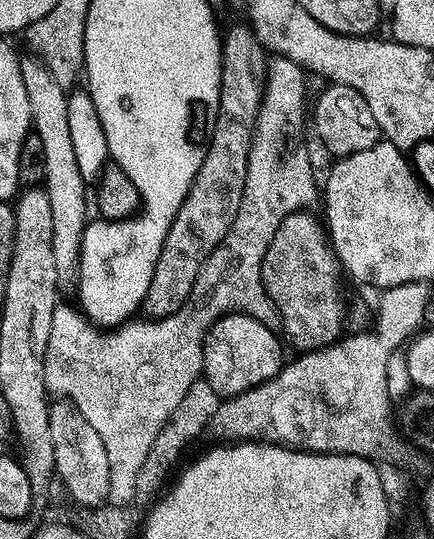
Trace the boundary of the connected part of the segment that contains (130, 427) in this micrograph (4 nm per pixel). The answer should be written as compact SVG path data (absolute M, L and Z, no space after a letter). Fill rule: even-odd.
M277 56L268 60L268 70L264 73L264 97L260 103L258 110L258 118L256 119L256 130L252 137L252 152L248 156L248 177L246 178L246 186L244 187L244 197L242 198L242 206L238 210L238 214L234 218L234 222L230 226L230 230L226 234L226 238L217 246L210 254L210 258L206 258L206 262L202 266L202 270L198 274L198 278L194 282L192 292L188 296L188 301L180 307L172 316L167 316L161 320L153 320L151 318L136 318L131 322L125 322L111 330L97 330L75 307L72 308L64 302L57 303L52 309L52 325L50 326L50 338L48 345L44 351L44 386L53 397L67 398L75 408L80 411L82 418L86 418L86 422L90 422L90 426L94 426L95 432L98 433L98 438L102 438L102 446L106 446L106 458L110 460L110 490L108 491L107 503L117 508L126 508L134 498L134 490L137 485L138 473L141 472L142 462L146 461L146 454L149 453L149 447L153 445L153 439L157 437L158 430L161 430L165 425L166 420L177 409L179 402L182 400L186 390L190 384L202 376L204 370L204 338L208 334L209 328L212 327L214 321L220 317L229 314L239 314L241 316L249 316L258 322L269 326L277 323L278 317L276 308L272 305L272 299L266 294L264 283L262 282L262 258L266 254L266 250L270 246L270 242L274 238L274 234L278 234L278 226L282 226L282 222L295 212L311 209L311 204L318 200L318 180L312 177L312 164L308 161L308 156L304 152L288 152L288 132L296 132L300 128L300 119L305 119L306 108L304 112L304 99L308 96L308 80L304 68L298 66L296 62L290 62L285 56Z

